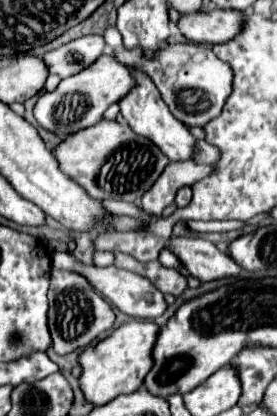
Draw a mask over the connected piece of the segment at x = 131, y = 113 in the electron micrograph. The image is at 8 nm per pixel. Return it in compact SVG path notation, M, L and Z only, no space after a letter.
M134 73L136 77L136 87L118 103L120 105L120 113L124 115L126 123L130 125L130 129L142 137L148 137L154 145L158 145L158 149L162 149L162 153L174 163L174 161L194 161L194 155L198 153L196 147L196 137L190 133L190 129L186 125L182 125L182 121L178 121L170 109L166 109L166 103L162 101L158 89L154 87L154 83L150 81L150 77L146 77L144 73Z

